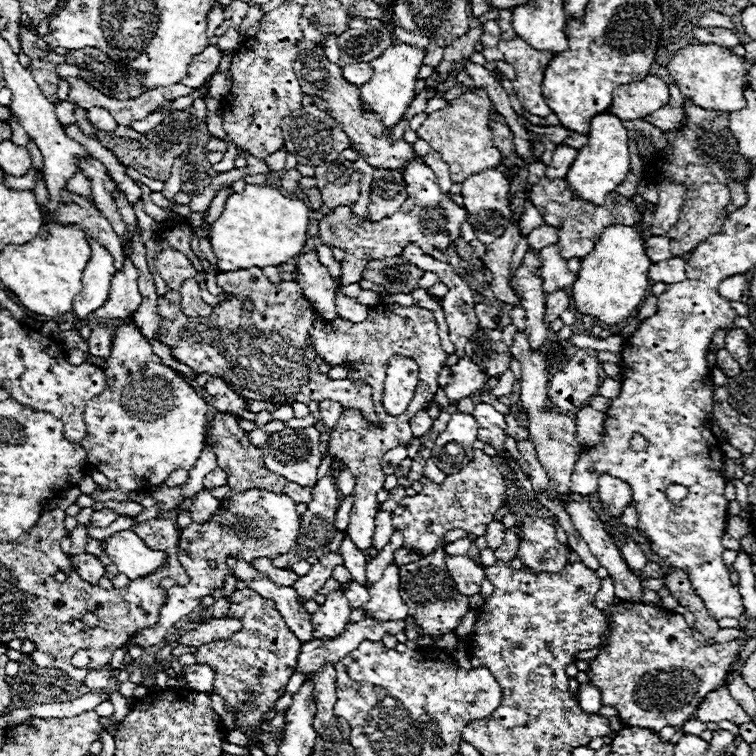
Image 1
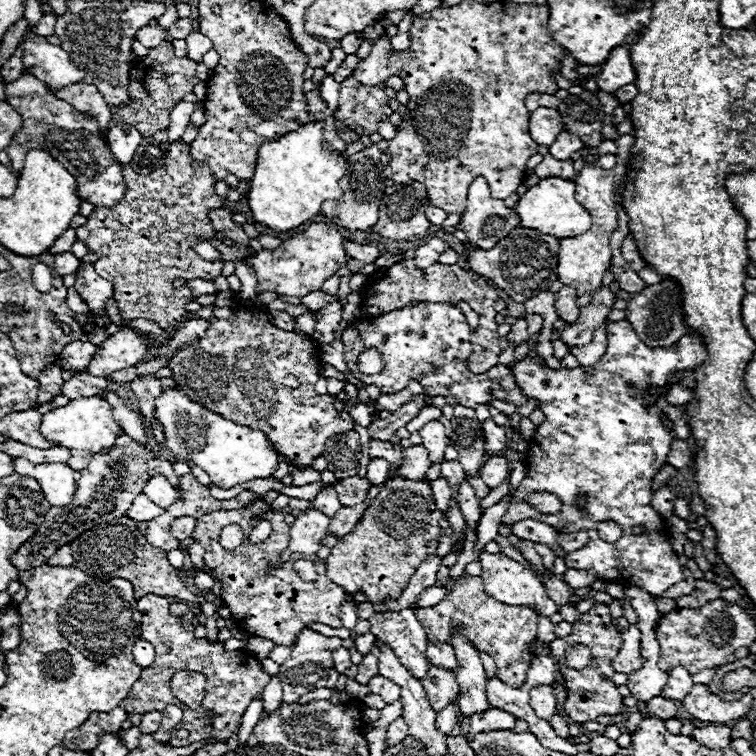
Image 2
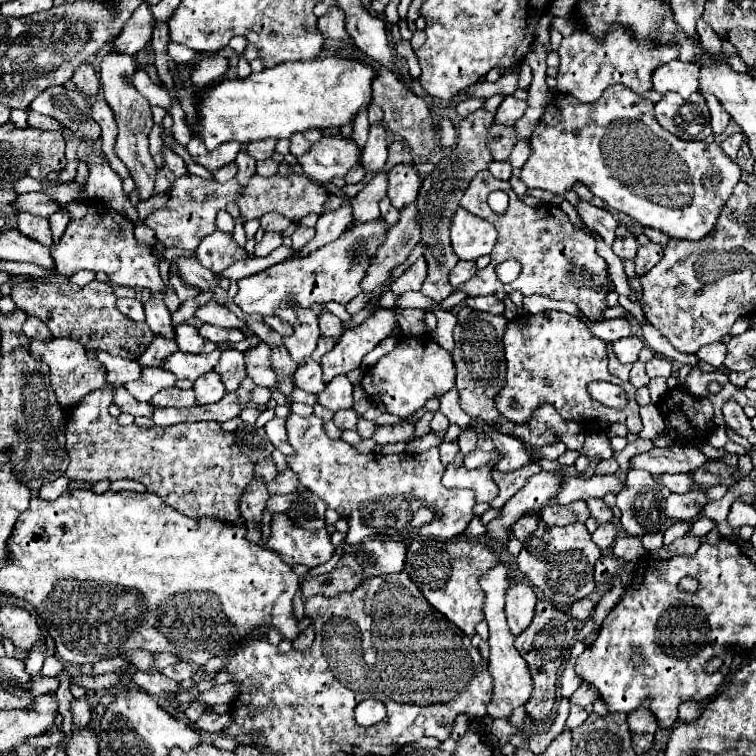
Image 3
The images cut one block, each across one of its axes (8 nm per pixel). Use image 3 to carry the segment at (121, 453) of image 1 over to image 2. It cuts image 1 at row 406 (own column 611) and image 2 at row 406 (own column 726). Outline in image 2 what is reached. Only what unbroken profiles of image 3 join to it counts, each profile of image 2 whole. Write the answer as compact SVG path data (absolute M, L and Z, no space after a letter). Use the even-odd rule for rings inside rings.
M178 388L162 392L156 400L156 418L164 426L164 446L178 458L192 460L212 478L212 484L224 490L254 478L268 478L278 468L278 454L272 450L262 430L238 426L210 410L204 410Z

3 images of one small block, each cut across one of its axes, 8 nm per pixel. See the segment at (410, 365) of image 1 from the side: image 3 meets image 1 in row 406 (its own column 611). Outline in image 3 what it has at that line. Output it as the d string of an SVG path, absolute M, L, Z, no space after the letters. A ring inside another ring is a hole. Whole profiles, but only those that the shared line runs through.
M592 382L588 386L588 392L594 400L598 400L604 406L610 408L624 408L626 406L626 392L616 386L616 384L608 384L608 382Z

